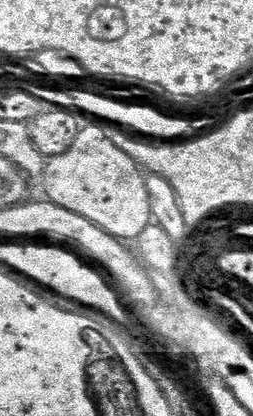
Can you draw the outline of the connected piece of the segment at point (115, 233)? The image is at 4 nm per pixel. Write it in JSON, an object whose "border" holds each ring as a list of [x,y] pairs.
{"border":[[[90,123],[76,135],[76,143],[64,155],[47,160],[44,197],[60,207],[68,207],[68,211],[76,211],[76,215],[84,215],[96,227],[104,227],[108,235],[130,243],[152,224],[146,178],[140,166],[112,143],[109,132],[101,124]]]}

